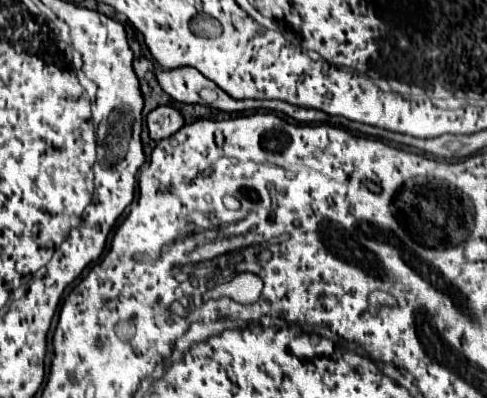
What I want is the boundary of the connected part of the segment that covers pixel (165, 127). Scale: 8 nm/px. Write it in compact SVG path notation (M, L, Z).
M158 106L148 114L148 132L152 140L162 140L172 136L184 126L184 116L172 106Z

